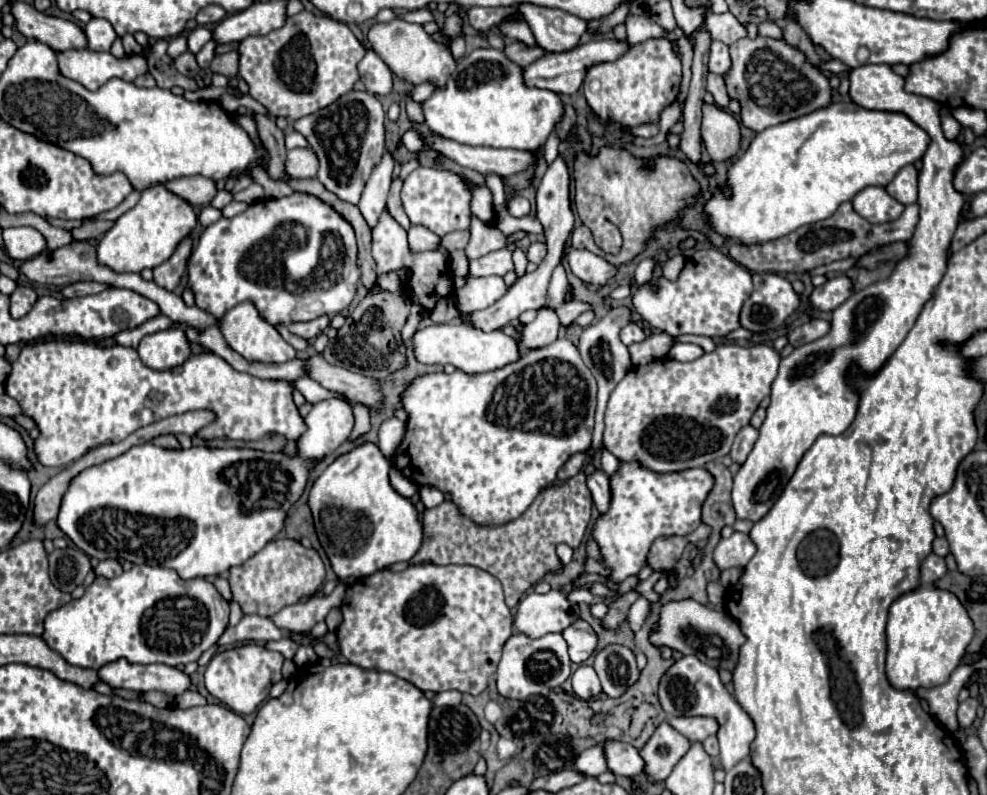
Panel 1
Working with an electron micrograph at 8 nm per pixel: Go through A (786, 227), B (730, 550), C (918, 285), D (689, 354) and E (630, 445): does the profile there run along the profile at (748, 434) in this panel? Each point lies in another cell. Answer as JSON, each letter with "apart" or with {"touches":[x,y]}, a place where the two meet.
{"A":"apart","B":"apart","C":{"touches":[751,450]},"D":"apart","E":{"touches":[736,435]}}

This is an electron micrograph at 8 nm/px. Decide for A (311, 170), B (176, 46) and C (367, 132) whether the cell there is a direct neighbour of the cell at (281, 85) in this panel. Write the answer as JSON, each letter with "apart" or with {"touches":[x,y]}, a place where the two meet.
{"A":"apart","B":"apart","C":{"touches":[322,107]}}

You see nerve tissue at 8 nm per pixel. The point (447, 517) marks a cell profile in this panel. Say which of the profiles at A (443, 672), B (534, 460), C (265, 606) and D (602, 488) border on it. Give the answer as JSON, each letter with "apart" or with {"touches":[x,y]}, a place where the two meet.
{"A":{"touches":[474,566]},"B":{"touches":[505,522]},"C":"apart","D":{"touches":[589,490]}}

